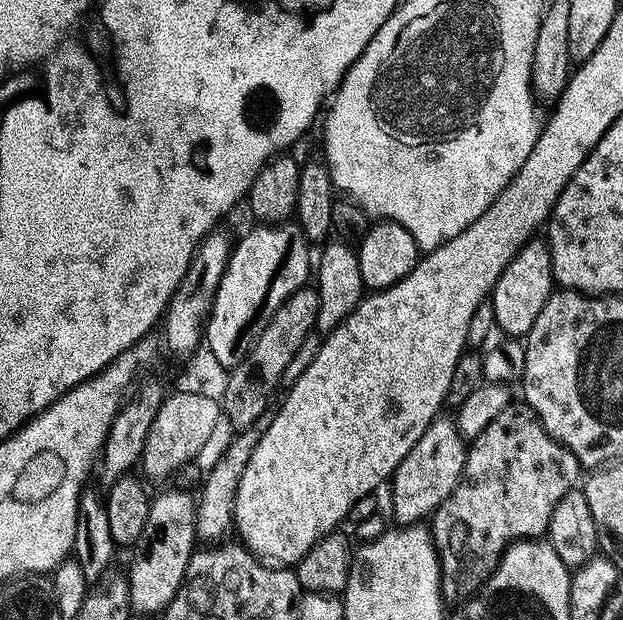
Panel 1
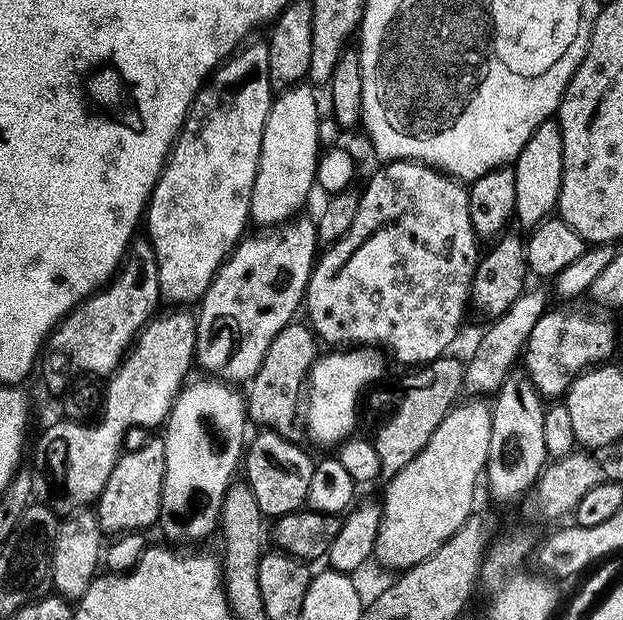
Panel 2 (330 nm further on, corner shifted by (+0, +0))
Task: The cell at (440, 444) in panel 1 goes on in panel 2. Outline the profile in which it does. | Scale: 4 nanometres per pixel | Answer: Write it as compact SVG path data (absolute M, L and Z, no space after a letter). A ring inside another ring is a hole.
M525 290L509 304L512 305L485 330L484 337L481 338L480 345L472 356L472 361L467 361L463 391L472 392L468 394L473 397L483 397L485 395L483 392L495 394L500 389L509 372L517 367L524 345L530 338L530 330L534 330L534 322L538 322L540 315L549 307L550 301L544 292Z

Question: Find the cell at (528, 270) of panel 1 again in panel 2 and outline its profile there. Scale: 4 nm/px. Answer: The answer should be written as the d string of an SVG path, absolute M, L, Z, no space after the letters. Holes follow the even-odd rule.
M555 119L537 123L534 134L522 146L514 161L516 170L516 215L519 227L531 230L553 215L560 199L562 182L562 134Z

